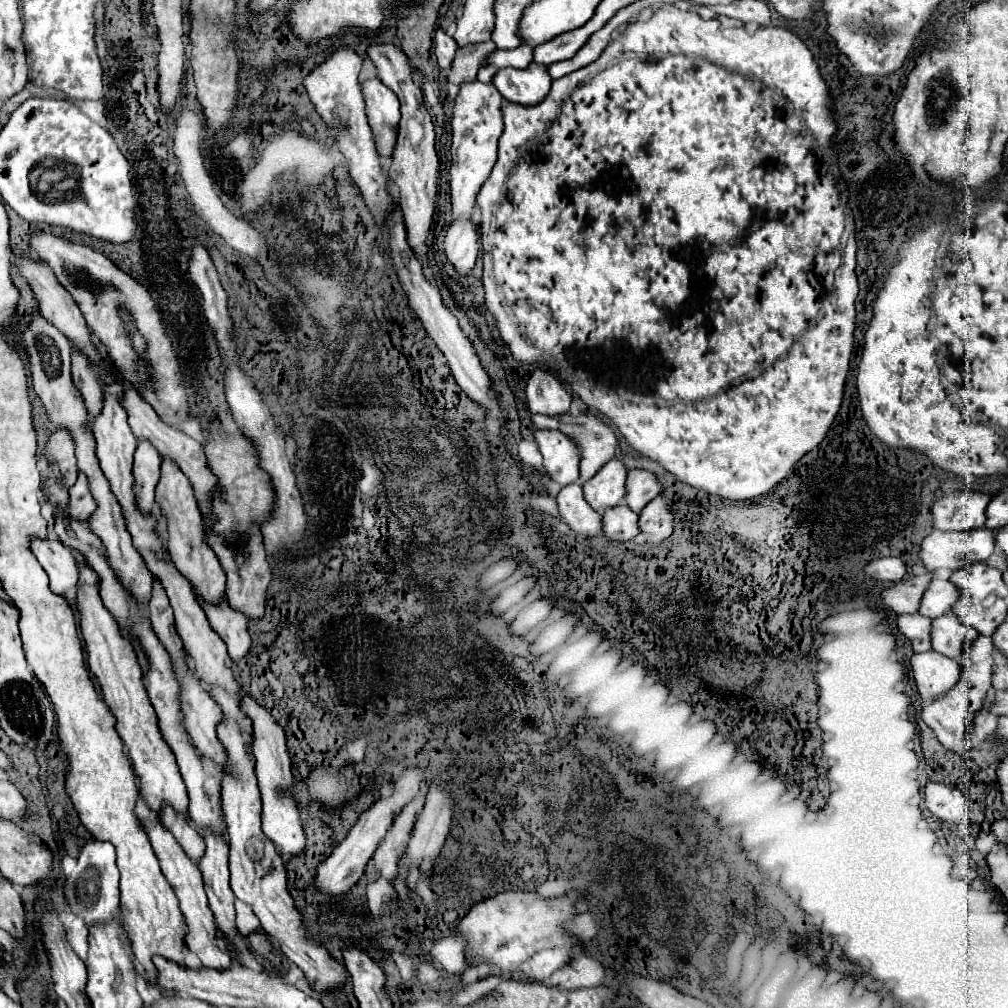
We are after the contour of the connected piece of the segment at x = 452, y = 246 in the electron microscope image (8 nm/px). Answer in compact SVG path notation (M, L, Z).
M468 220L454 222L446 236L444 236L444 250L448 262L454 266L454 270L462 276L466 276L478 256L478 230Z

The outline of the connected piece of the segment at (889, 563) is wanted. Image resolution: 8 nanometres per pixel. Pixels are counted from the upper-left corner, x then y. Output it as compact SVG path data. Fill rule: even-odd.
M876 558L864 566L868 576L896 576L896 578L876 578L884 582L900 582L906 576L906 566L900 558Z

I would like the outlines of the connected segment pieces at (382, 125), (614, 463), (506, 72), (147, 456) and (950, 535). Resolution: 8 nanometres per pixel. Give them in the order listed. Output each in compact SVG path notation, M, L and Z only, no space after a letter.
M378 78L360 82L360 88L366 100L368 124L376 138L376 150L380 156L392 156L396 144L396 128L400 120L398 96L390 88L386 88Z
M610 460L594 478L584 482L584 498L596 510L604 512L606 508L618 506L626 494L626 468L620 460Z
M532 62L526 70L504 68L494 78L492 84L508 100L524 106L540 104L550 92L552 78L546 72L546 66Z
M140 442L134 454L134 494L136 494L136 504L142 514L150 514L154 510L154 488L160 478L160 464L162 458L150 446L150 442Z
M980 528L974 532L940 532L934 530L930 536L926 536L920 544L920 562L926 566L928 572L938 572L942 568L946 570L958 570L962 566L974 564L974 562L984 562L994 550L994 532Z

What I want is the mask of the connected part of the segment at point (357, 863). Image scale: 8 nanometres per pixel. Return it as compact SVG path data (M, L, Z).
M408 768L404 770L396 780L394 780L394 792L390 798L378 798L374 802L372 808L368 808L360 818L358 822L352 826L352 830L348 832L348 836L342 840L342 844L338 844L334 848L334 852L330 854L330 858L326 862L322 862L318 866L318 876L316 876L316 884L322 892L326 894L332 894L332 896L340 896L340 894L346 894L356 882L358 878L364 874L364 868L368 864L368 860L374 856L374 850L378 846L378 842L384 838L384 834L388 832L388 826L392 824L394 816L408 804L414 800L414 796L418 794L420 786L422 786L422 778L424 778L424 770L414 770L414 768Z

